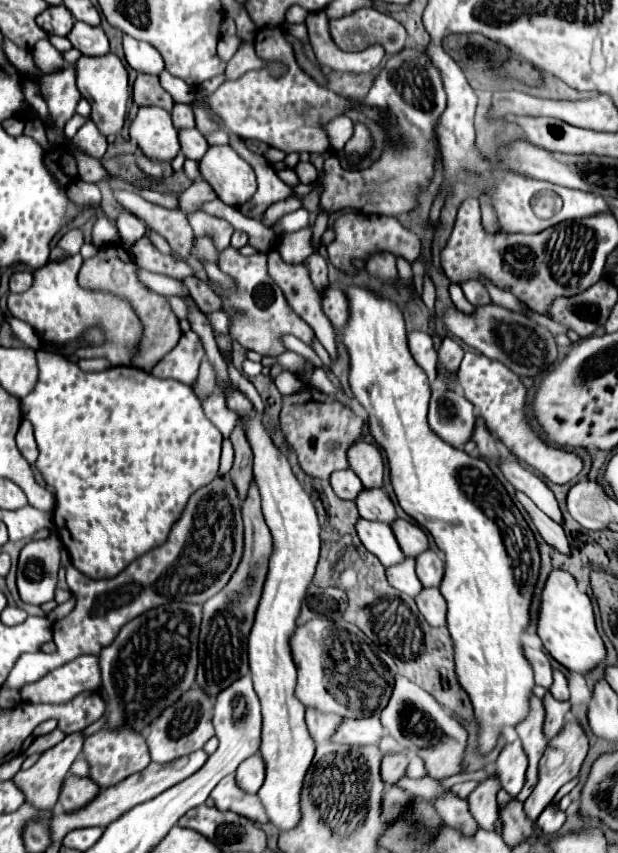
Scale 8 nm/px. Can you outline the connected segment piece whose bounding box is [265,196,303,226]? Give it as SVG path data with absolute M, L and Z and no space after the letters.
M291 196L287 200L279 200L275 204L271 204L267 210L265 210L265 224L269 226L273 220L277 220L279 216L283 214L289 214L289 212L295 212L297 208L301 208L301 200L297 196Z

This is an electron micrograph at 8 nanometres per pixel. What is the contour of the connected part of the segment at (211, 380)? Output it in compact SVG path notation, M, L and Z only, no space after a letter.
M203 360L201 362L201 370L199 370L199 378L197 378L197 384L193 386L193 390L201 398L201 396L211 394L215 388L217 388L215 386L215 370L209 364L209 360Z

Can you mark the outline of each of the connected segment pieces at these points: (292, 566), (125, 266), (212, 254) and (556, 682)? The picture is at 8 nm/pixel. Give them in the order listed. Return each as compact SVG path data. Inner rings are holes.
M235 388L227 392L225 400L233 412L239 412L239 416L249 418L243 422L255 454L253 476L261 492L262 513L273 536L273 554L269 558L269 572L263 586L263 596L255 612L253 628L249 632L247 654L249 654L249 668L251 668L255 692L263 708L261 756L265 760L267 776L257 796L265 806L269 822L279 832L287 832L297 828L301 820L301 788L303 788L305 772L309 770L309 764L315 754L315 744L305 724L305 706L293 694L295 664L293 664L289 642L293 632L297 630L297 616L301 612L301 604L315 576L319 548L321 548L321 538L319 538L321 528L319 528L317 512L309 494L303 490L303 486L291 472L287 458L271 442L263 424L255 416L253 404Z
M109 244L109 246L101 246L97 256L87 258L79 270L79 284L91 290L107 290L119 296L125 296L131 300L137 316L143 322L145 334L141 340L141 352L137 354L137 358L133 360L133 366L151 372L151 368L169 352L177 346L179 338L181 338L181 326L179 326L179 318L175 316L175 312L171 310L169 298L161 296L157 292L153 292L149 286L145 286L139 276L137 276L137 262L131 258L131 254L121 246L121 244Z
M209 234L205 236L195 236L193 238L193 246L191 246L191 256L197 258L197 260L207 260L207 262L215 262L219 260L219 250L213 242L213 238Z
M559 670L553 672L553 686L549 688L549 692L557 700L569 700L569 686L567 686L567 678L563 676L563 672L559 672Z

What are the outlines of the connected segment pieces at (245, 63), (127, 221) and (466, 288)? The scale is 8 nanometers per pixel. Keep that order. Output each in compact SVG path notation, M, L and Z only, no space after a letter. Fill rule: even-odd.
M242 41L239 50L235 52L235 56L227 62L227 80L239 78L241 74L249 72L249 70L261 70L267 64L255 54L254 44Z
M119 210L119 216L117 216L117 228L119 228L119 234L121 234L121 244L125 248L129 248L135 240L139 240L141 236L145 236L147 232L147 226L143 220L137 220L135 214L131 214L129 210Z
M477 280L461 282L461 288L463 292L465 292L465 298L467 298L471 304L489 304L489 302L491 302L485 286L479 284Z

